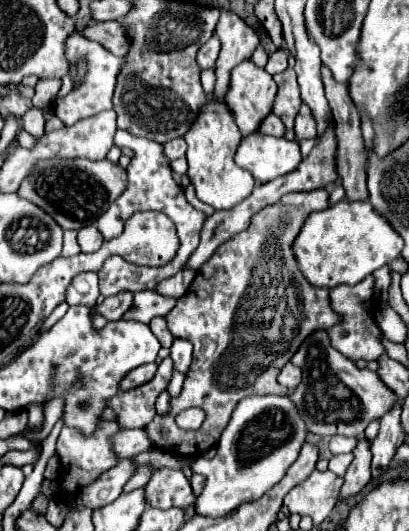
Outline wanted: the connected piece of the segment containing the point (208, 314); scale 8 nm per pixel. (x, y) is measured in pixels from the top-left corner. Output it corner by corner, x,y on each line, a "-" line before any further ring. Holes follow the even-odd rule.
324,188
314,192
286,194
278,204
256,212
246,230
216,248
212,258
196,272
190,290
168,312
168,330
174,338
182,338
194,344
194,360
190,372
186,374
180,398
170,400
172,414
168,414
168,418
156,416
154,422
144,428
148,430
148,436
156,448
176,456
198,456
216,446
236,404
252,394
288,394
288,390
276,382
278,372
286,362
290,362
290,358
310,334
326,330
338,322
338,316
330,308
328,290
320,290
304,278
292,252
292,244
300,234
304,220
308,214
320,208
328,208
328,192
-
186,408
202,408
206,412
206,420
198,430
182,430
176,426
174,416

